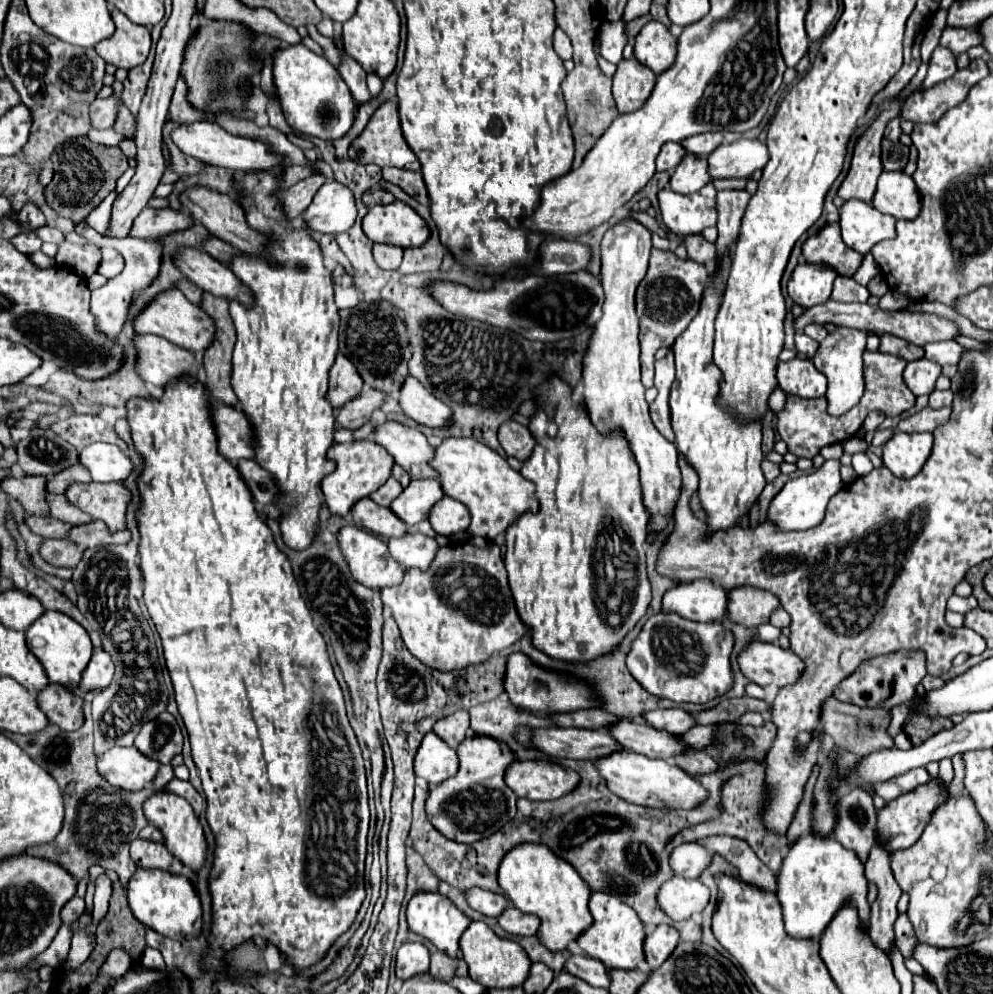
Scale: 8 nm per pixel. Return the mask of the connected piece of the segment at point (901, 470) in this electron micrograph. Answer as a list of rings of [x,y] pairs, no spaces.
[[[895,432],[891,440],[883,444],[883,464],[899,478],[911,478],[921,472],[933,450],[933,434],[919,432]]]

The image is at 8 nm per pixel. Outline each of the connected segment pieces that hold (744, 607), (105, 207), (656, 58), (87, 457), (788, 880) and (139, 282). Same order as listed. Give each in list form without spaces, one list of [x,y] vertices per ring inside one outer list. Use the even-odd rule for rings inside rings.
[[[741,586],[729,590],[727,616],[731,622],[745,628],[757,628],[763,622],[769,622],[771,612],[779,606],[779,600],[767,590]]]
[[[113,190],[106,198],[101,202],[101,206],[97,206],[97,210],[93,210],[93,214],[89,214],[87,220],[83,220],[85,224],[89,224],[91,228],[95,228],[99,234],[105,234],[105,228],[109,224],[109,214],[111,214],[111,207],[113,202],[117,198],[117,193]]]
[[[647,22],[635,38],[635,58],[655,74],[665,72],[677,58],[677,38],[661,22]]]
[[[93,442],[79,452],[79,462],[85,464],[93,482],[121,482],[129,476],[133,464],[115,444]]]
[[[809,832],[789,844],[777,876],[777,898],[783,906],[785,930],[795,938],[819,938],[845,898],[857,906],[859,918],[863,918],[865,924],[869,922],[863,862],[853,850],[845,850],[833,836],[817,838],[817,834]]]
[[[139,238],[103,240],[103,246],[111,246],[113,250],[117,250],[125,260],[125,268],[123,268],[123,272],[119,276],[107,280],[107,284],[103,284],[101,288],[91,290],[91,314],[95,316],[97,330],[101,330],[101,334],[105,334],[107,338],[115,338],[123,328],[127,308],[129,308],[129,302],[131,302],[133,294],[137,290],[149,286],[151,280],[157,276],[159,260],[161,260],[161,248],[157,244],[153,244],[153,242],[139,240]]]

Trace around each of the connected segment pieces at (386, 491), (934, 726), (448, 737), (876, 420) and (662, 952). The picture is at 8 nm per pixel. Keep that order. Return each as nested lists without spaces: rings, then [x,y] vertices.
[[[389,478],[377,492],[371,494],[371,498],[381,506],[389,506],[401,492],[403,492],[403,486],[395,478]]]
[[[913,714],[909,718],[909,722],[905,724],[905,734],[911,738],[913,746],[919,746],[921,742],[925,742],[929,736],[937,734],[941,730],[941,718],[939,720],[931,720],[931,718],[925,718],[921,714]]]
[[[465,710],[455,712],[455,714],[449,714],[449,716],[441,718],[441,720],[433,726],[433,732],[435,732],[439,738],[443,738],[453,750],[465,740],[467,730],[469,730],[469,714],[467,714]]]
[[[871,412],[867,418],[865,418],[865,422],[863,422],[863,430],[865,432],[875,432],[879,426],[881,426],[881,422],[883,422],[883,418],[885,418],[885,414],[881,414],[881,412]]]
[[[661,924],[657,926],[655,932],[647,934],[645,938],[645,958],[651,970],[657,970],[657,966],[661,966],[665,962],[665,958],[669,958],[669,954],[673,954],[673,950],[679,944],[679,932],[677,928],[669,926],[669,924]]]

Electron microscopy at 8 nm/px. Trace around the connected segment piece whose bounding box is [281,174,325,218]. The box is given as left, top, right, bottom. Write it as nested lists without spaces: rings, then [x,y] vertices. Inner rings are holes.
[[[313,174],[305,180],[301,180],[299,184],[287,188],[281,192],[281,200],[285,204],[285,212],[289,218],[299,218],[307,206],[311,204],[313,196],[317,194],[317,190],[325,184],[325,176],[323,174]]]

